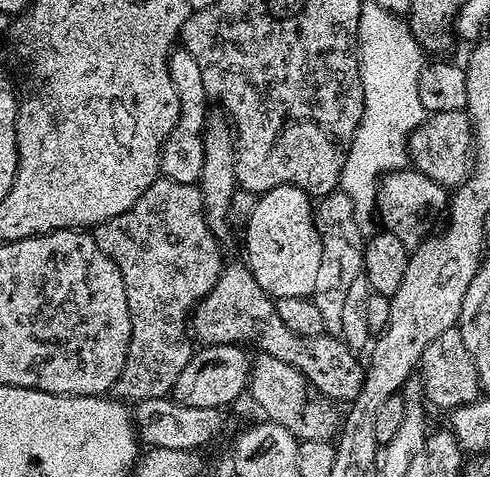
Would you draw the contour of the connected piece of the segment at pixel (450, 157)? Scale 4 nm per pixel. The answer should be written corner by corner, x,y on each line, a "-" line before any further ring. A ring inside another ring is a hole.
466,110
430,114
407,140
407,159
412,170
431,177
431,181
446,189
456,189
468,179
473,169
473,153
473,126

